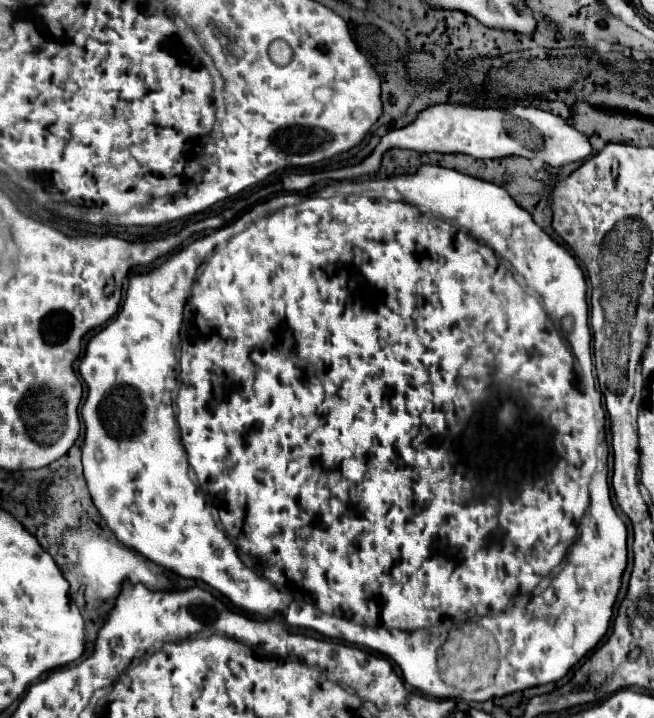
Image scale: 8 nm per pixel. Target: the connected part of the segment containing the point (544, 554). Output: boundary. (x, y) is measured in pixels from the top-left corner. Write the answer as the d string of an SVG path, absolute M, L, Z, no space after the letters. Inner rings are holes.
M422 166L422 168L416 170L416 174L408 174L408 176L396 176L396 178L385 179L373 178L373 181L368 179L353 182L350 180L328 182L324 188L320 188L318 192L313 194L295 192L279 193L270 199L256 203L250 210L247 209L242 215L236 218L234 223L231 222L224 225L202 238L202 240L196 240L196 242L192 242L190 246L186 246L184 250L176 252L170 260L166 260L166 262L164 262L162 266L158 266L156 270L146 272L146 274L136 274L136 276L130 278L130 284L128 284L128 290L126 290L126 300L124 300L122 310L118 312L116 320L112 320L104 330L100 330L100 334L96 334L96 336L88 342L86 354L84 354L84 358L80 360L80 366L78 366L80 376L82 376L84 382L88 384L88 398L86 398L84 406L82 406L82 418L84 418L84 424L86 424L86 436L84 436L84 448L82 448L84 478L86 478L88 490L90 490L90 494L92 494L92 500L94 500L94 504L96 504L100 516L104 518L104 522L108 524L108 528L116 534L116 538L118 538L122 544L126 544L128 548L134 548L134 550L142 552L142 556L146 556L146 558L152 560L154 564L164 566L164 568L176 572L178 576L194 578L194 580L206 582L208 586L212 586L214 590L218 590L220 594L228 598L235 607L242 608L242 610L246 610L246 612L250 612L250 614L258 614L258 616L264 616L264 618L284 616L284 620L288 620L288 626L292 626L292 628L316 630L316 632L320 632L320 634L326 636L326 638L346 640L346 642L350 642L350 644L356 644L356 646L374 650L374 652L378 652L378 654L384 654L384 656L390 658L396 666L400 666L404 680L406 680L412 688L422 690L424 694L428 694L428 696L432 696L432 698L442 698L440 694L442 694L442 692L448 692L448 686L454 686L454 688L452 688L452 698L462 698L462 700L470 700L470 702L486 702L486 700L496 698L496 696L506 696L506 694L520 692L520 690L526 690L526 688L532 688L532 686L542 686L542 684L556 682L556 680L560 680L562 676L566 676L566 674L570 672L570 668L572 668L574 664L578 664L578 662L604 638L604 634L608 632L612 614L614 614L612 608L614 608L614 602L616 602L616 598L618 598L618 592L620 592L620 586L622 586L622 574L624 574L626 562L628 562L628 556L626 556L626 554L628 554L628 552L626 552L628 530L626 530L624 520L616 514L616 510L614 510L614 506L612 506L610 486L608 486L608 468L606 468L606 458L608 458L608 454L606 454L604 440L600 440L600 448L598 448L598 468L596 468L597 457L594 452L596 452L596 444L599 443L599 434L601 433L601 435L605 437L603 430L604 410L601 404L602 395L596 388L596 380L592 371L594 366L590 342L592 342L592 336L590 336L590 328L588 328L586 278L584 278L584 274L582 274L578 262L574 260L574 256L572 256L566 248L562 248L556 240L552 240L552 238L534 222L532 216L530 216L524 208L520 208L520 206L510 198L510 194L508 194L502 186L496 186L496 184L492 184L492 182L484 182L484 180L480 180L480 178L472 178L472 176L460 174L460 172L456 172L456 170L442 168L442 166ZM444 220L450 220L450 222L458 224L458 226L462 226L462 228L468 230L468 232L460 230L458 226L454 226L454 224L450 224L450 222L444 222ZM202 265L204 267L204 272L198 272L198 268ZM188 302L192 302L192 306L194 306L194 310L196 310L196 326L198 326L202 338L196 340L192 346L182 346L179 358L180 394L178 394L178 400L176 400L176 404L178 404L178 424L180 427L178 428L176 418L174 418L172 392L174 392L174 394L178 392L178 380L176 380L176 376L178 376L176 348L178 348L178 342L180 342L180 328L182 328L182 318L185 320ZM486 376L514 376L514 378L518 378L518 380L516 380L518 384L526 384L526 376L542 376L542 378L544 378L544 380L542 380L542 382L544 382L544 392L542 392L542 398L540 398L540 402L538 402L540 406L536 408L536 414L532 414L532 408L524 408L524 414L522 414L522 406L518 408L518 446L516 446L516 444L506 446L506 442L502 440L502 436L488 436L488 390L490 390L490 384L486 384ZM190 466L194 468L194 472L196 472L196 476L198 476L198 482L200 482L200 488L204 490L204 494L212 498L212 502L214 502L214 506L216 506L216 510L218 510L218 514L220 514L220 522L222 522L222 526L224 526L226 532L216 524L216 520L212 518L210 508L206 506L206 500L204 500L202 490L200 490L200 488L192 482L192 478L188 476L188 468L190 468ZM226 534L240 546L240 550L242 550L244 554L248 554L248 556L256 562L256 566L262 570L262 574L264 574L270 582L264 580L264 576L260 576L260 574L254 572L252 568L246 568L246 566L242 564L242 560L240 560L240 556L238 556L236 544L234 544ZM566 554L568 554L566 566L552 578L550 586L540 594L540 596L542 596L542 602L540 602L540 600L536 602L536 600L532 598L532 600L528 602L528 606L524 606L524 614L522 614L522 620L524 620L522 624L524 624L524 628L518 628L518 606L512 606L512 608L508 608L508 606L512 604L514 598L532 592L532 590L540 584L540 580L542 580L546 574L550 574L550 570L556 568L556 566L564 560ZM274 584L276 584L276 586L288 586L298 598L302 596L302 598L310 600L316 608L314 608L310 602L304 602L304 606L300 606L300 612L302 612L302 614L300 614L300 612L296 610L298 606L292 606L292 600L294 600L294 598L292 598L290 594L284 594L284 592L280 592L278 588L274 588ZM498 608L508 608L508 610L496 614ZM318 614L338 616L338 620L342 618L342 622L344 622L346 626L342 624L342 628L340 628L340 626L332 628L332 624L330 624L328 620L324 620L322 616L318 616ZM474 616L488 616L488 618L492 620L492 634L494 634L494 636L492 636L486 628L482 628L480 624L476 624L476 622L466 622L466 624L454 628L454 630L450 632L450 636L448 636L448 628L440 626L442 622L446 622L446 620L442 620L442 618L452 618L452 622L458 622L458 620L468 620L468 618L474 618Z

